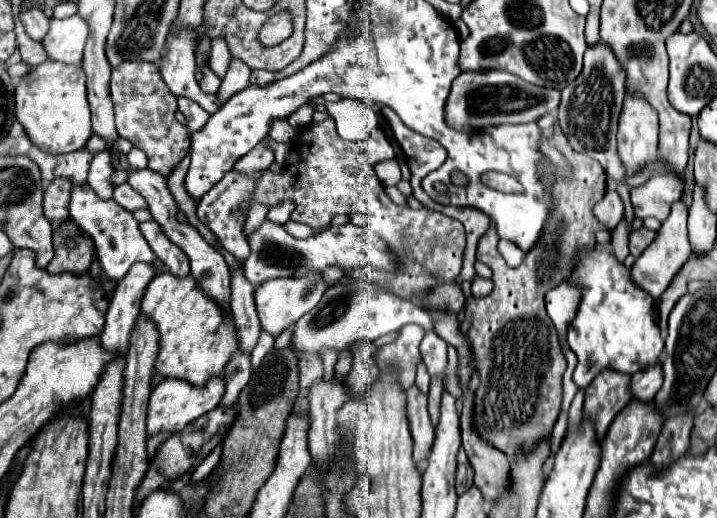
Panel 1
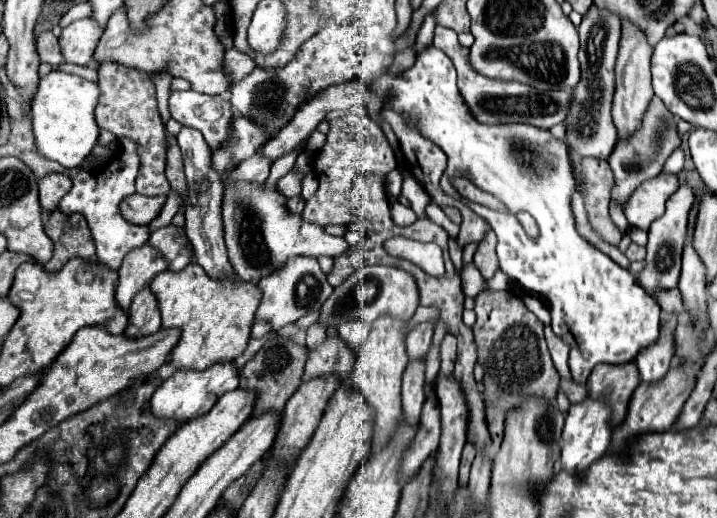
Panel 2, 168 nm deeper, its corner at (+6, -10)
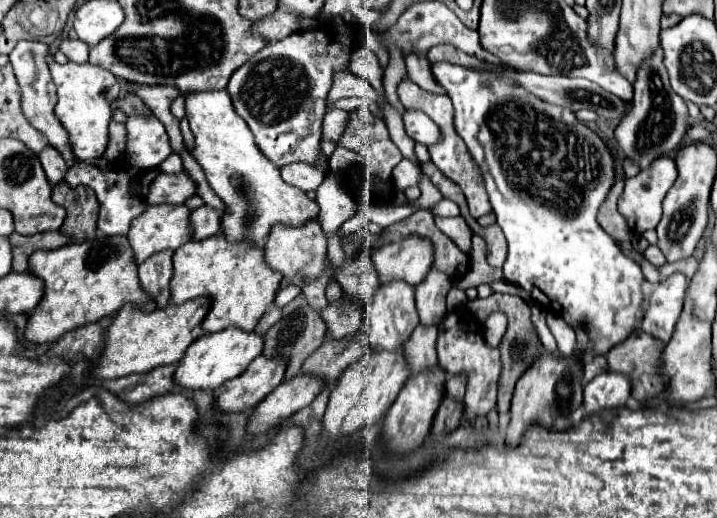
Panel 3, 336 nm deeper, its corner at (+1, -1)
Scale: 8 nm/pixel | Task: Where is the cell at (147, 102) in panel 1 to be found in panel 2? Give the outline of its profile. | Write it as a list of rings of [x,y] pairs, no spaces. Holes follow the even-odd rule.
[[[104,62],[98,68],[96,84],[100,88],[100,98],[96,106],[96,122],[100,130],[112,132],[116,138],[130,138],[138,146],[140,172],[136,178],[136,192],[146,196],[168,196],[170,192],[170,184],[166,178],[168,138],[156,106],[156,90],[152,78],[142,70],[134,70],[118,62]]]

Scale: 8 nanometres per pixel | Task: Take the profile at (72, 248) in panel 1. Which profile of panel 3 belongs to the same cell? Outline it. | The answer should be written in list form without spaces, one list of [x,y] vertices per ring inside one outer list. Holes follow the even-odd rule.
[[[61,181],[53,187],[53,201],[67,209],[67,217],[61,227],[65,235],[69,235],[73,241],[95,239],[99,203],[93,189],[83,185],[71,189],[65,181]]]

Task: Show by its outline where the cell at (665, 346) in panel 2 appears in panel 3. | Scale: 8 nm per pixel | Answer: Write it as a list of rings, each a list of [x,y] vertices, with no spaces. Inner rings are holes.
[[[673,273],[671,277],[663,279],[655,293],[651,295],[649,307],[643,315],[641,329],[665,343],[669,343],[675,323],[683,311],[683,297],[689,279],[683,273]]]

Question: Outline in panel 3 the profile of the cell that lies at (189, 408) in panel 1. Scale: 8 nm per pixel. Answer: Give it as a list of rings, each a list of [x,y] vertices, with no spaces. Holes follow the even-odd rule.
[[[231,327],[217,333],[201,335],[197,341],[191,343],[185,357],[181,359],[179,369],[175,371],[175,381],[187,389],[213,389],[215,391],[227,379],[241,375],[247,369],[247,365],[257,355],[261,355],[261,351],[263,351],[263,337],[255,331],[243,331],[239,327]]]

